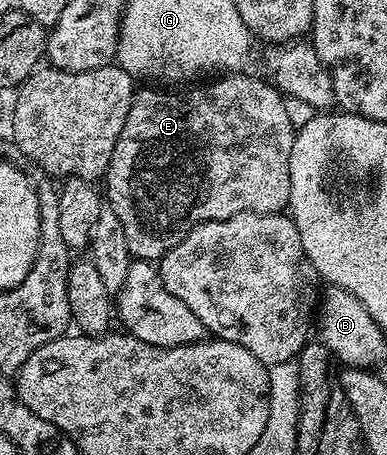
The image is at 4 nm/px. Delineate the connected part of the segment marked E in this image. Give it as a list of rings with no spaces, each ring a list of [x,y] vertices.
[[[228,73],[228,74],[225,74],[225,75],[224,75],[224,76],[223,76],[223,77],[220,77],[220,78],[217,78],[217,79],[216,79],[216,80],[215,80],[215,81],[212,81],[212,82],[216,82],[216,81],[217,81],[217,83],[212,83],[212,84],[210,84],[210,85],[209,85],[209,87],[208,87],[208,88],[204,88],[204,87],[196,87],[196,88],[194,88],[194,89],[193,89],[193,91],[188,91],[188,92],[186,92],[186,93],[185,93],[185,95],[183,95],[183,93],[182,93],[182,92],[180,92],[180,89],[148,89],[148,90],[152,90],[152,91],[144,91],[144,89],[140,89],[140,90],[137,90],[137,92],[136,92],[136,94],[135,94],[135,95],[133,95],[133,97],[132,97],[132,104],[131,104],[131,105],[130,105],[130,113],[126,113],[126,125],[122,125],[122,133],[118,133],[118,141],[117,141],[117,142],[116,142],[116,144],[115,144],[115,145],[114,145],[114,153],[113,153],[113,154],[112,154],[112,156],[111,156],[111,157],[110,157],[110,165],[109,165],[109,166],[108,166],[108,169],[107,169],[107,172],[106,172],[106,180],[107,180],[107,179],[108,179],[108,195],[107,195],[107,191],[106,191],[106,203],[107,203],[107,206],[110,206],[110,207],[112,207],[112,208],[113,208],[113,209],[114,209],[114,213],[118,213],[118,221],[122,221],[122,233],[126,233],[126,245],[127,245],[127,246],[128,246],[128,248],[129,248],[129,249],[130,249],[130,253],[131,253],[131,254],[132,254],[132,255],[133,255],[133,256],[134,256],[134,257],[135,257],[135,258],[136,258],[136,259],[137,259],[137,260],[140,260],[140,261],[159,261],[159,259],[160,259],[160,258],[161,258],[161,257],[163,257],[163,255],[165,255],[165,253],[166,253],[166,252],[168,252],[168,251],[169,251],[169,250],[170,250],[170,249],[174,249],[174,245],[178,245],[178,244],[179,244],[179,243],[181,243],[181,242],[182,242],[182,241],[183,241],[183,240],[184,240],[184,238],[185,238],[185,237],[186,237],[186,233],[190,233],[190,229],[194,229],[194,228],[195,228],[195,227],[196,227],[196,226],[197,226],[197,225],[199,225],[199,223],[209,223],[209,222],[210,222],[210,221],[218,221],[218,220],[219,220],[219,219],[229,219],[229,218],[230,218],[230,217],[234,217],[234,216],[235,216],[235,215],[237,215],[237,214],[238,214],[238,213],[246,213],[246,212],[247,212],[247,211],[249,211],[249,212],[250,212],[250,213],[258,213],[258,214],[259,214],[259,215],[274,215],[274,214],[277,214],[277,213],[280,213],[280,212],[283,212],[283,211],[284,211],[284,210],[285,210],[285,208],[287,208],[287,207],[288,207],[288,206],[289,206],[289,204],[290,204],[290,153],[291,153],[291,152],[292,152],[292,150],[293,150],[293,149],[294,149],[294,141],[295,141],[295,140],[296,140],[296,133],[297,133],[297,128],[296,128],[296,127],[295,127],[295,126],[294,126],[294,123],[293,123],[293,127],[292,127],[292,117],[293,117],[293,118],[294,118],[294,115],[293,115],[293,112],[292,112],[292,111],[291,111],[291,110],[290,110],[290,107],[287,107],[287,105],[286,105],[286,104],[284,104],[284,101],[285,101],[285,102],[286,102],[286,99],[285,99],[285,96],[284,96],[284,95],[283,95],[283,94],[282,94],[282,92],[281,92],[281,90],[280,90],[280,89],[279,89],[279,87],[277,87],[277,86],[275,86],[275,85],[273,85],[273,84],[272,84],[272,83],[271,83],[271,82],[268,82],[268,81],[265,81],[265,83],[263,83],[263,81],[262,81],[262,80],[260,80],[260,79],[255,79],[255,77],[254,77],[254,76],[252,76],[252,75],[244,75],[244,74],[245,74],[245,73]]]

